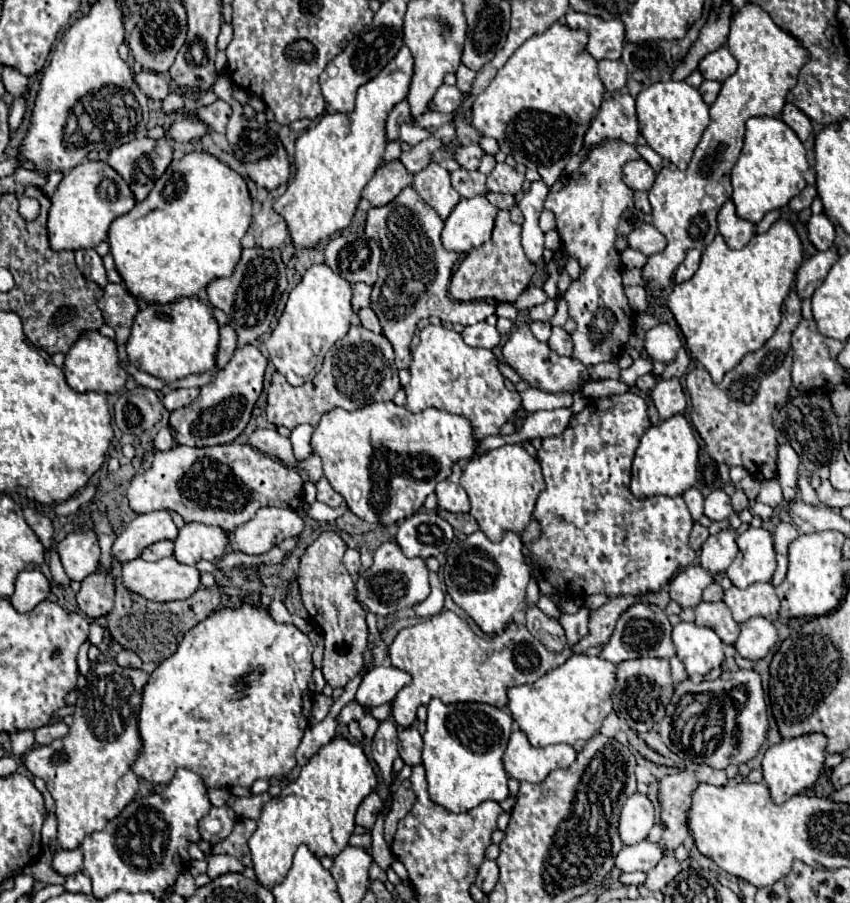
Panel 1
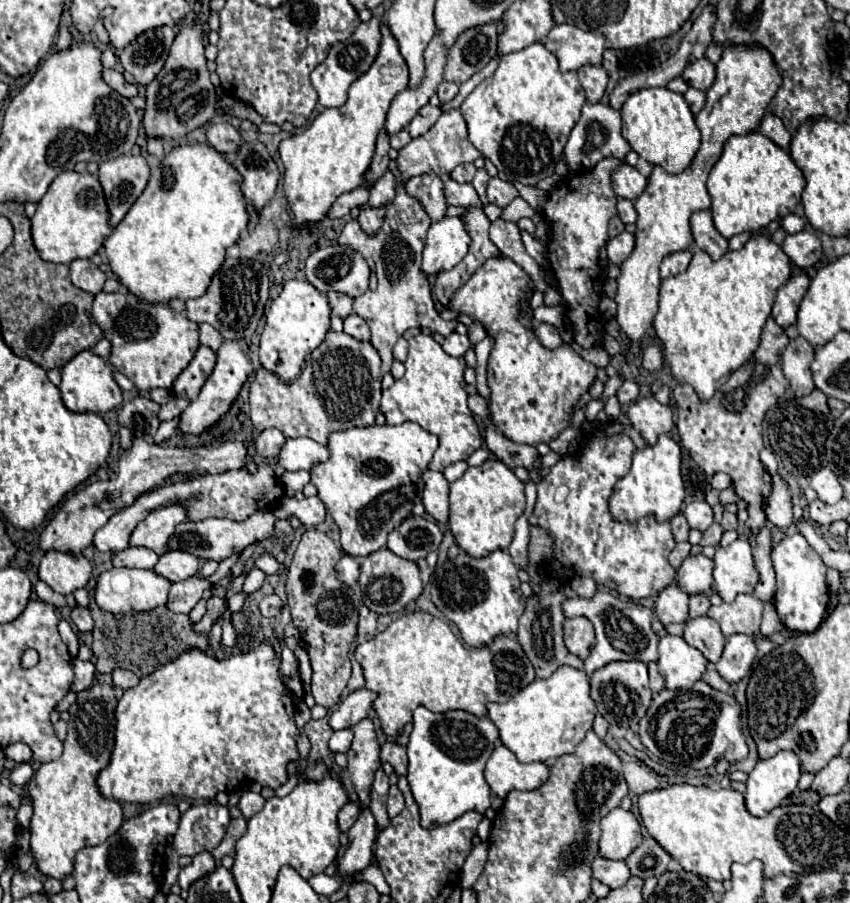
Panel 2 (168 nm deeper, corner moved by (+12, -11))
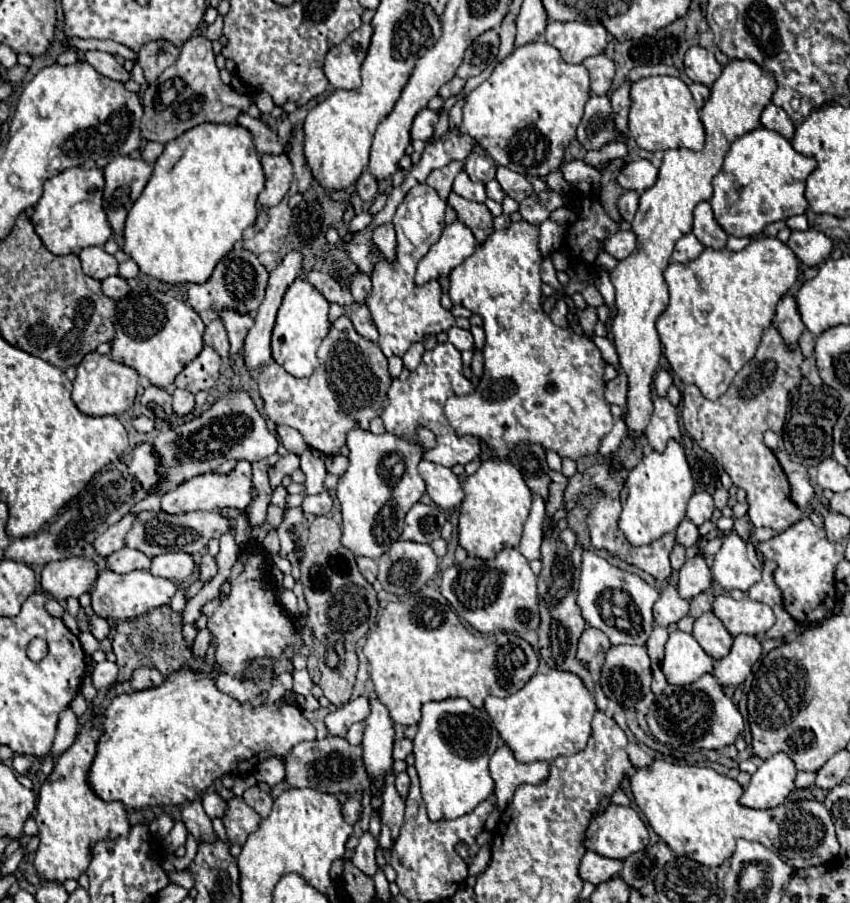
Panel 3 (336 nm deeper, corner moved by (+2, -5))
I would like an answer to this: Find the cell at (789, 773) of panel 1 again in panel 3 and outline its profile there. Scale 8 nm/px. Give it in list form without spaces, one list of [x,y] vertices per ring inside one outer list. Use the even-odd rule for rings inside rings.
[[[778,752],[764,760],[762,766],[752,774],[750,786],[746,788],[740,802],[748,808],[774,808],[780,806],[794,790],[796,764],[786,752]]]

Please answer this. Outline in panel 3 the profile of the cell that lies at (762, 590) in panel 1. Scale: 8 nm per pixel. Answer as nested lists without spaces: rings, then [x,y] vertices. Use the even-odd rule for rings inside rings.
[[[728,594],[716,596],[712,610],[728,628],[732,636],[752,634],[762,636],[774,624],[774,612],[768,604],[750,600],[748,596],[734,600]]]

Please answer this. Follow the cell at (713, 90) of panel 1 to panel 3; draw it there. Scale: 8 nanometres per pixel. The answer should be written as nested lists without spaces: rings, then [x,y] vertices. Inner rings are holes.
[[[692,84],[692,86],[690,86],[690,92],[692,92],[692,96],[694,96],[696,108],[700,110],[700,108],[706,104],[708,96],[710,96],[710,88],[704,86],[704,84]]]

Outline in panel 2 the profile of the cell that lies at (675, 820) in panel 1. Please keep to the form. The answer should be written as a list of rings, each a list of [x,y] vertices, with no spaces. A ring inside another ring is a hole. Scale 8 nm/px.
[[[646,840],[626,858],[626,866],[630,868],[632,876],[646,880],[664,874],[670,860],[672,858],[664,848],[660,848],[654,840]]]

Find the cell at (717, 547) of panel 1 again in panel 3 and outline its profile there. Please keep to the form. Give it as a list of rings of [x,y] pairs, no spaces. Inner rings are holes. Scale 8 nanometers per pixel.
[[[700,554],[686,560],[686,564],[680,568],[678,590],[688,600],[692,600],[694,596],[708,590],[712,586],[712,582],[714,582],[712,568],[706,564],[704,556],[700,556]]]

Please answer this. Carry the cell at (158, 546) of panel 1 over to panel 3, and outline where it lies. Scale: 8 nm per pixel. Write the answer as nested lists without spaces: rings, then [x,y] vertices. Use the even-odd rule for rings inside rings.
[[[124,546],[116,554],[108,556],[108,568],[116,570],[118,574],[126,574],[128,570],[148,570],[150,564],[152,564],[150,556],[130,546]]]

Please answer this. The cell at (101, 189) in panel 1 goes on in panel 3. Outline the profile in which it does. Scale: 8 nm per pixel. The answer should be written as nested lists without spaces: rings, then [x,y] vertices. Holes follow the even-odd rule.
[[[80,166],[68,168],[44,184],[44,194],[36,204],[32,224],[36,228],[36,234],[42,238],[44,246],[52,254],[56,256],[80,254],[80,250],[86,246],[104,246],[104,242],[112,236],[112,228],[104,212],[102,192],[104,192],[104,174],[98,168],[94,170],[86,170]]]

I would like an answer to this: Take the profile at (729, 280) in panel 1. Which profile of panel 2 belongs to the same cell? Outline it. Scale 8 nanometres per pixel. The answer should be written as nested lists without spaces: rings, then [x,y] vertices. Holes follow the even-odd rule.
[[[752,236],[742,250],[726,252],[720,260],[712,260],[706,252],[694,250],[690,266],[678,276],[662,280],[660,310],[654,316],[654,330],[664,346],[664,360],[678,382],[690,384],[700,400],[710,400],[714,392],[740,368],[758,348],[760,332],[776,298],[776,292],[790,278],[790,258],[766,236]]]

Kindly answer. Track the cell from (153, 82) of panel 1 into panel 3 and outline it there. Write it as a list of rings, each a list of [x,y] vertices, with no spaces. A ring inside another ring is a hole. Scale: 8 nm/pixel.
[[[86,52],[84,56],[102,76],[106,78],[112,78],[112,80],[118,80],[118,82],[128,82],[130,80],[130,72],[124,70],[122,64],[116,62],[116,58],[108,52]]]

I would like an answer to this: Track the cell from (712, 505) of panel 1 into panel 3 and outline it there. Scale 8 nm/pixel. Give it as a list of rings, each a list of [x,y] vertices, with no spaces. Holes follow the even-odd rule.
[[[698,492],[690,498],[688,502],[688,512],[686,516],[696,524],[696,526],[702,526],[706,520],[712,518],[712,512],[714,512],[714,500],[708,492]]]

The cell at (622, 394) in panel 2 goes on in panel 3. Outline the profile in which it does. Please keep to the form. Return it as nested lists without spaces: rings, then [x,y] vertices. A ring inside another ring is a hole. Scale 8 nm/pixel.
[[[618,372],[614,380],[606,382],[606,402],[624,408],[626,398],[628,398],[628,378],[624,372]]]

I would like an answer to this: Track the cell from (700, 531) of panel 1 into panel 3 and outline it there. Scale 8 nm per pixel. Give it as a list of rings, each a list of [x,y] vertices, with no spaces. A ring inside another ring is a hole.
[[[674,546],[674,550],[672,550],[672,554],[670,554],[670,562],[672,562],[672,568],[674,570],[678,570],[684,562],[686,562],[686,548],[684,546]]]

